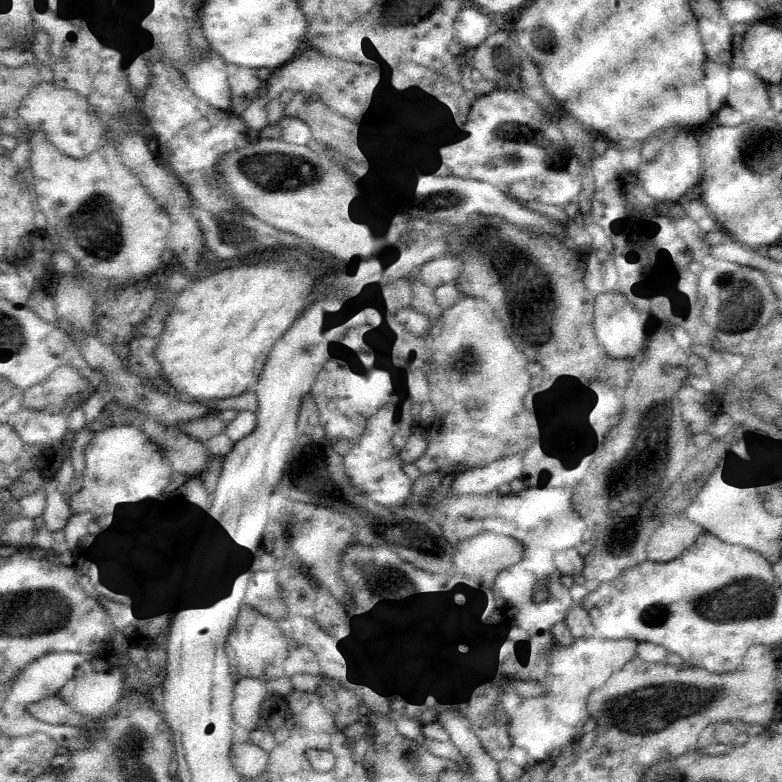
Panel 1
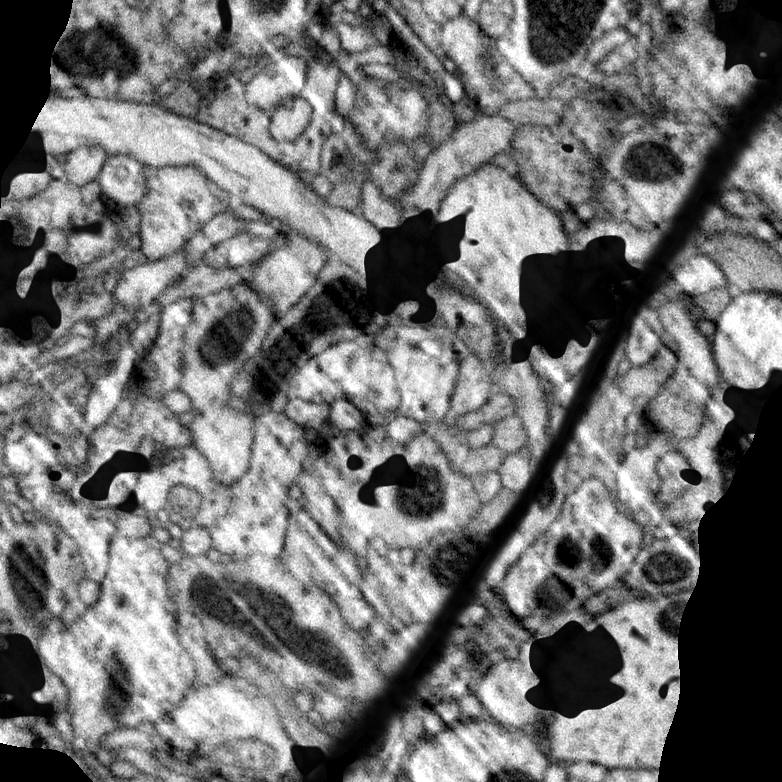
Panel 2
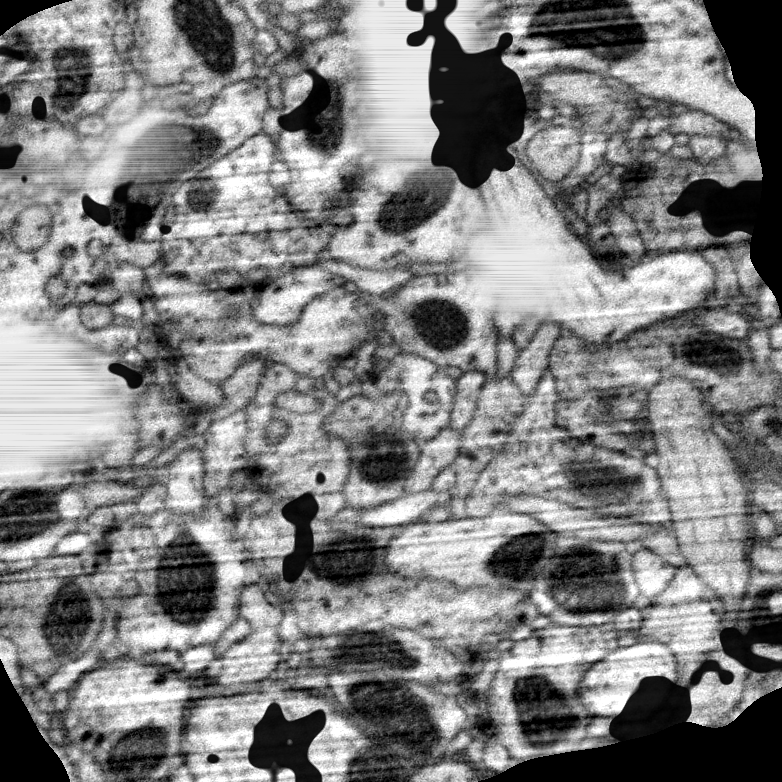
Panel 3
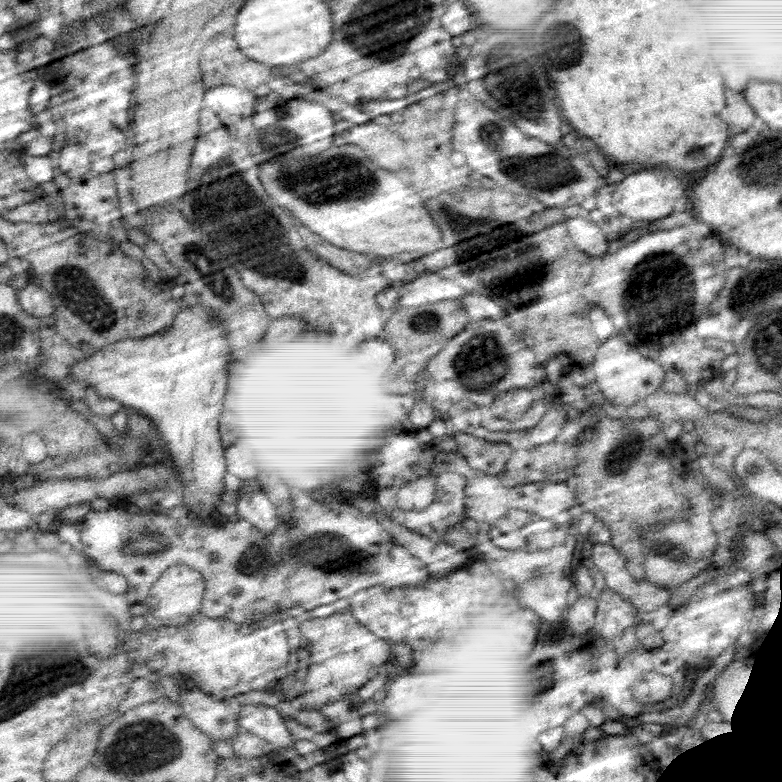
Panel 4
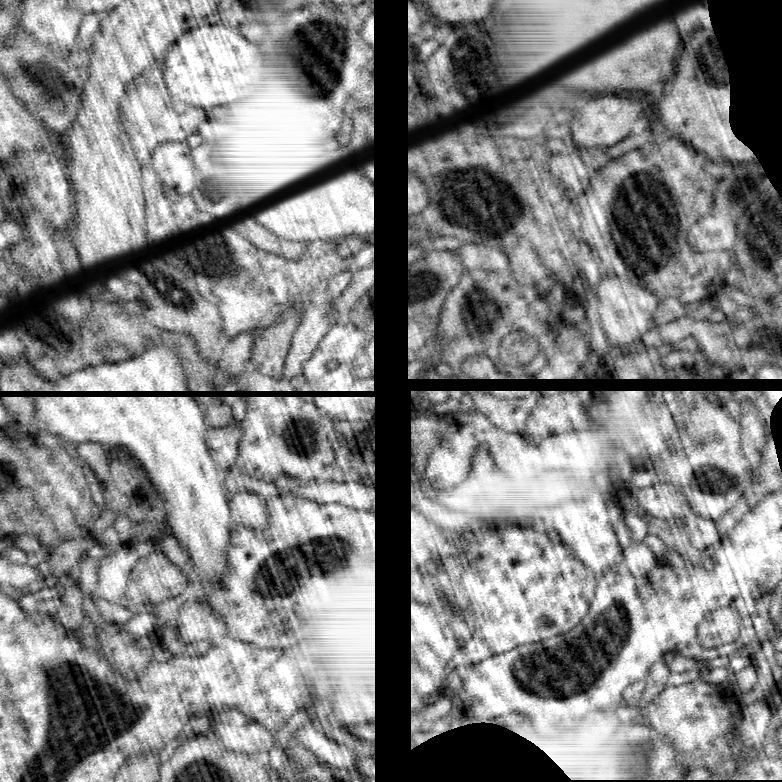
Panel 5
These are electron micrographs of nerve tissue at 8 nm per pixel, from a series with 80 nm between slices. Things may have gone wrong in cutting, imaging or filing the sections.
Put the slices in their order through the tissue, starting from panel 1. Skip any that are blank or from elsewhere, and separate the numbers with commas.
1, 2, 4, 5, 3

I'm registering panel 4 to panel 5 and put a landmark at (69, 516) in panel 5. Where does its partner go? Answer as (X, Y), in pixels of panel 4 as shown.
(72, 465)

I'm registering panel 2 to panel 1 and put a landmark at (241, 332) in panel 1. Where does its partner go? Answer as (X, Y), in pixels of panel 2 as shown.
(506, 274)

